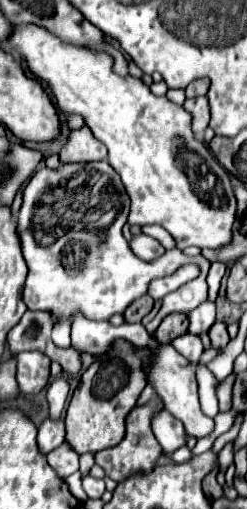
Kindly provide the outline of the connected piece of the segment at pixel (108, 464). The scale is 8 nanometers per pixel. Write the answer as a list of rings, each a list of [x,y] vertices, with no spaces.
[[[151,399],[145,407],[133,409],[131,415],[127,415],[127,431],[125,431],[123,441],[121,441],[119,445],[115,445],[113,449],[103,449],[103,451],[97,451],[97,453],[95,453],[95,463],[97,463],[99,467],[103,467],[103,471],[105,471],[111,479],[115,479],[115,481],[121,479],[121,481],[123,481],[123,479],[127,479],[129,475],[133,475],[133,473],[137,473],[137,471],[149,473],[149,471],[157,465],[155,461],[161,457],[163,449],[159,447],[155,435],[153,435],[153,431],[151,431],[151,423],[149,423],[149,421],[151,421],[153,411],[159,409],[159,407],[163,407],[161,401],[159,401],[159,399]]]

